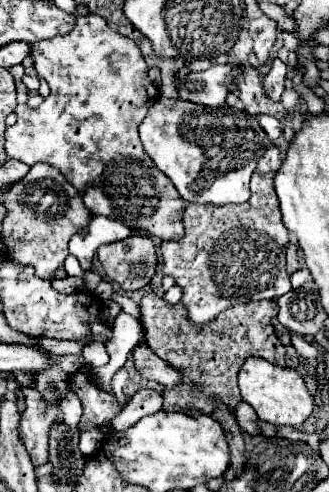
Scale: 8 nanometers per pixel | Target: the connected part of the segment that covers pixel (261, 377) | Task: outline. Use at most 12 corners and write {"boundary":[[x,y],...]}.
{"boundary":[[241,365],[241,397],[257,417],[299,427],[313,399],[295,369]]}

